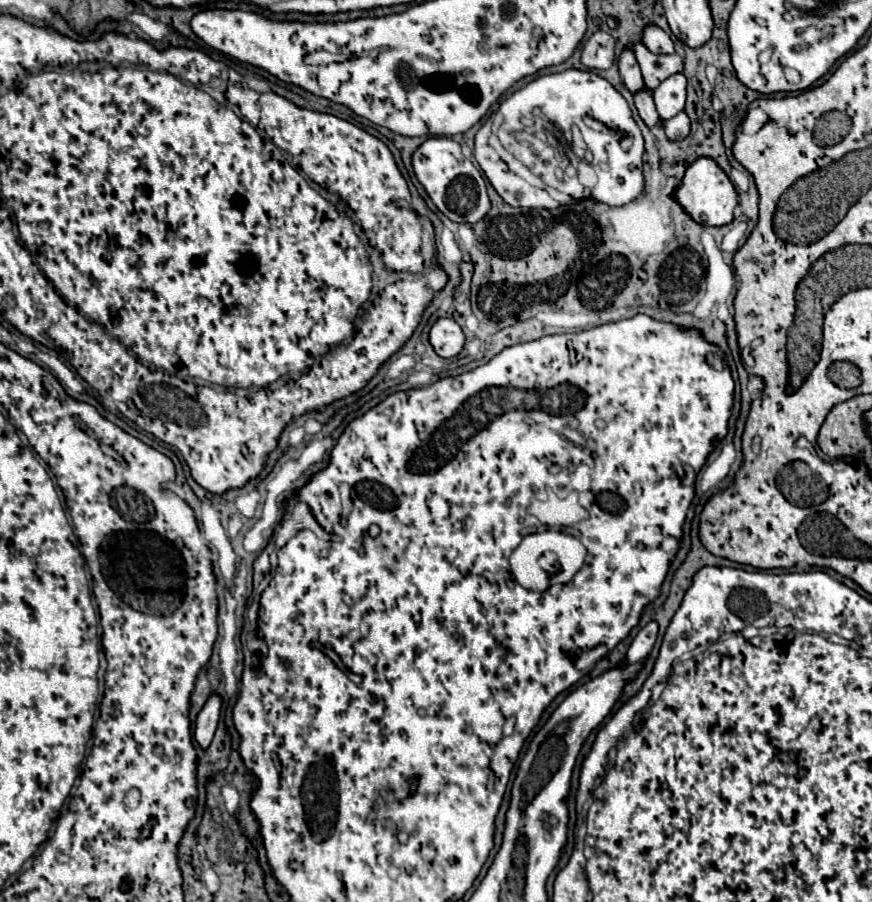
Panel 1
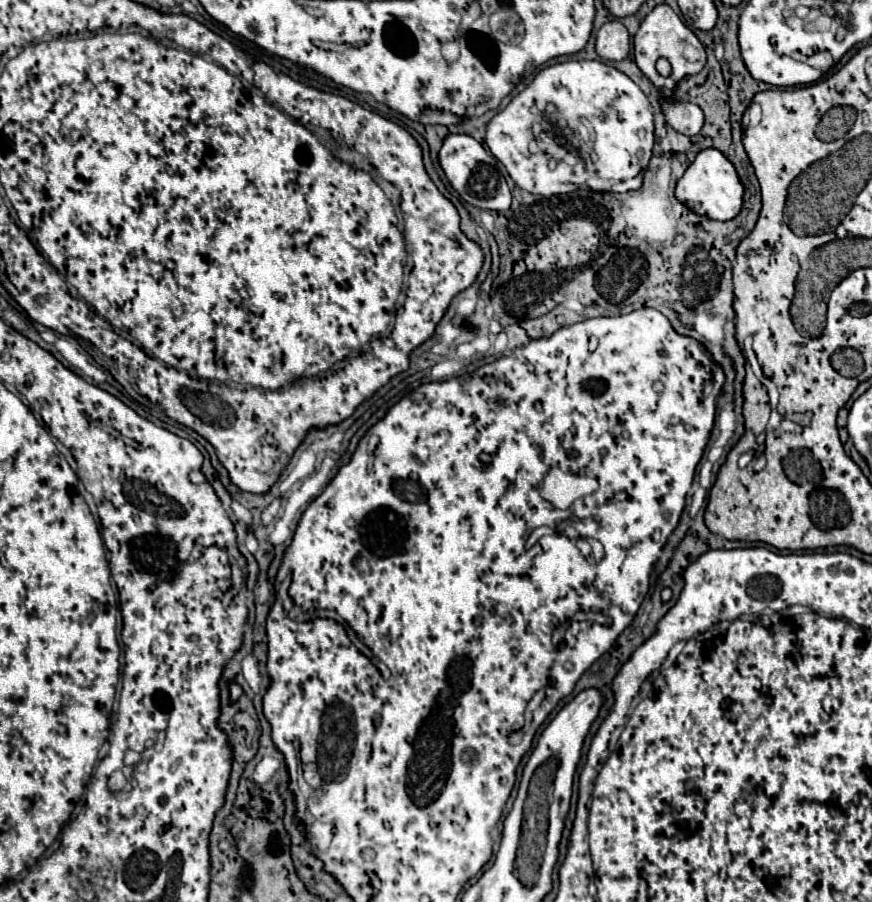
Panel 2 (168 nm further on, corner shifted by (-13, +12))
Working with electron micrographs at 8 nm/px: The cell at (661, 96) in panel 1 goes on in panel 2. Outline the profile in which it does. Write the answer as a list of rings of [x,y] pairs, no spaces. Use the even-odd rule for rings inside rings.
[[[660,4],[656,6],[640,24],[636,36],[634,36],[634,60],[638,64],[638,68],[642,70],[642,74],[666,96],[666,98],[672,98],[676,94],[676,84],[684,78],[684,76],[692,76],[692,74],[698,74],[704,64],[706,64],[706,52],[704,52],[704,46],[700,44],[700,40],[694,36],[694,32],[676,16],[676,12],[666,6],[666,4]],[[664,56],[670,60],[672,64],[672,74],[666,76],[666,78],[660,78],[660,74],[656,72],[654,64],[656,60]]]

